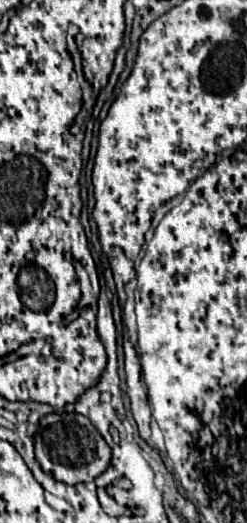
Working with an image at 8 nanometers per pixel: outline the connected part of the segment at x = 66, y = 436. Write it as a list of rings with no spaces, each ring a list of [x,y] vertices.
[[[49,413],[39,421],[37,433],[33,435],[35,443],[35,459],[39,461],[41,469],[47,475],[53,475],[57,481],[75,485],[93,481],[97,475],[101,475],[109,461],[111,461],[111,449],[101,437],[101,433],[93,427],[93,423],[79,413]]]

